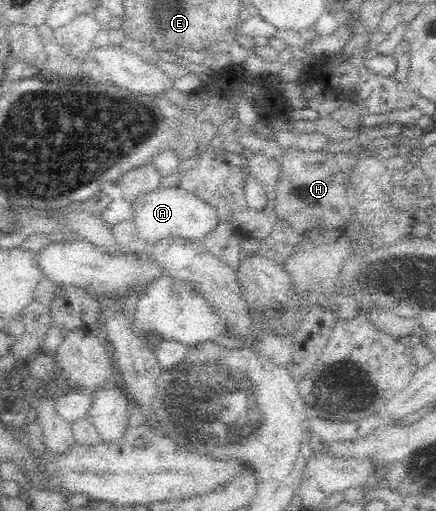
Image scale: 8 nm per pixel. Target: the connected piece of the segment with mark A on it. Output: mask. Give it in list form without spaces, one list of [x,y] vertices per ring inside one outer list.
[[[175,186],[157,188],[145,196],[139,196],[137,200],[131,202],[131,210],[133,210],[133,222],[137,226],[139,236],[151,242],[163,236],[185,236],[191,240],[199,238],[199,242],[203,242],[205,234],[221,221],[213,206]]]

